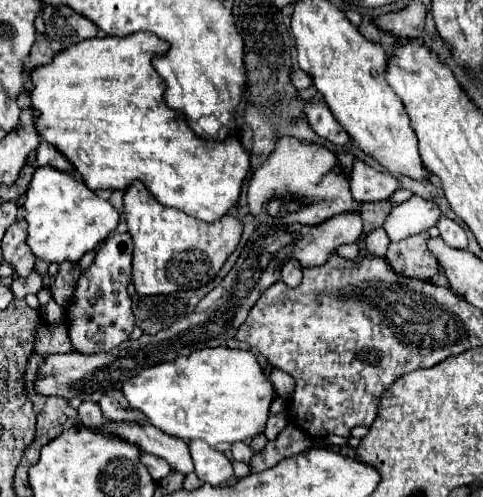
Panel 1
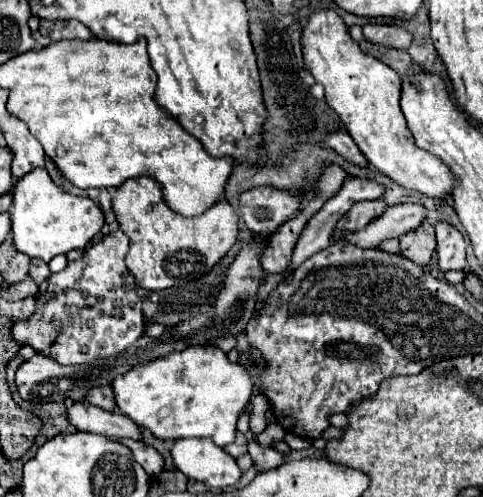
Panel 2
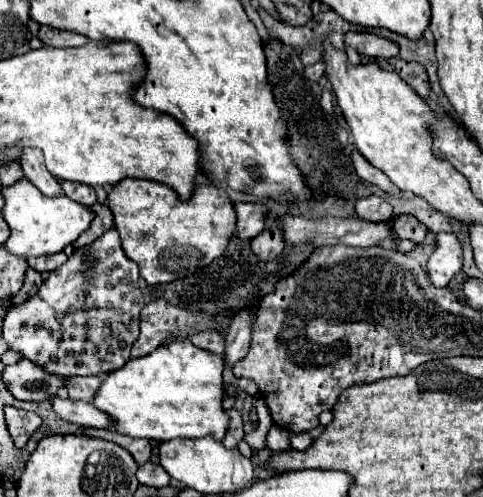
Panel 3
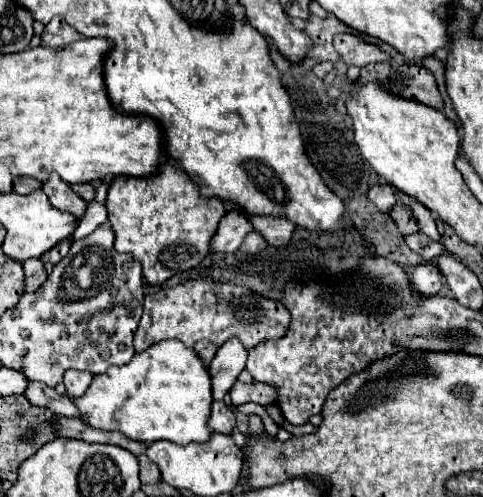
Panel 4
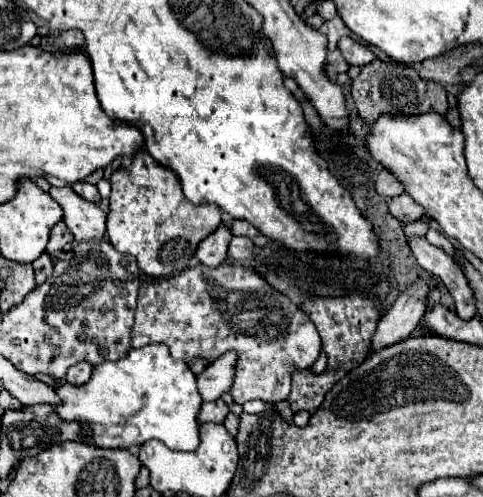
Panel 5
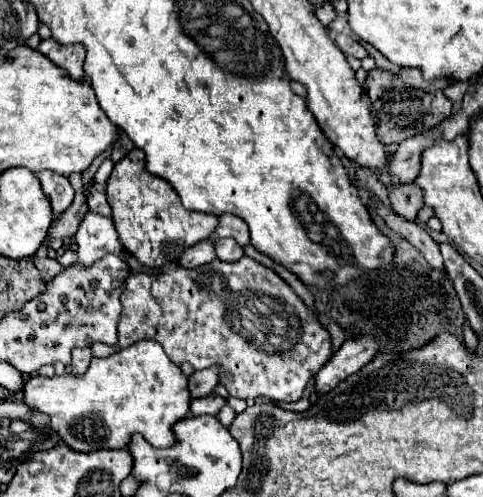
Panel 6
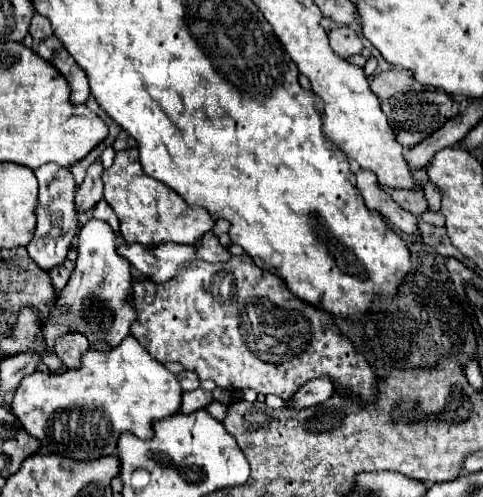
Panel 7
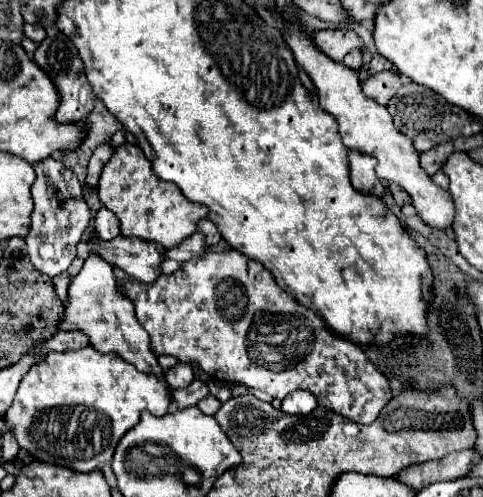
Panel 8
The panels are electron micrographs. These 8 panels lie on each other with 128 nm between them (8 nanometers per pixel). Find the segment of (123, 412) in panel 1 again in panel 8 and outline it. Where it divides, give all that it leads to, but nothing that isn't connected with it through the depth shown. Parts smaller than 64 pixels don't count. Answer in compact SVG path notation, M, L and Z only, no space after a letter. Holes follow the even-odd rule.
M58 332L48 342L44 342L42 350L36 350L36 352L46 354L48 350L62 352L62 350L78 350L78 348L84 348L84 346L88 346L88 336L84 336L82 332Z

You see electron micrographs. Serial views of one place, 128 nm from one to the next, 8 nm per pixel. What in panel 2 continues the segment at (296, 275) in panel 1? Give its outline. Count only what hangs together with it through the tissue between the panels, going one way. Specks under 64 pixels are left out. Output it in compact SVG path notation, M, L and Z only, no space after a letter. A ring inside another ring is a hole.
M300 212L298 216L290 218L286 224L282 224L270 238L270 246L262 256L262 266L266 272L288 272L288 264L292 258L292 248L296 246L296 240L300 232L304 230L304 224L310 218Z

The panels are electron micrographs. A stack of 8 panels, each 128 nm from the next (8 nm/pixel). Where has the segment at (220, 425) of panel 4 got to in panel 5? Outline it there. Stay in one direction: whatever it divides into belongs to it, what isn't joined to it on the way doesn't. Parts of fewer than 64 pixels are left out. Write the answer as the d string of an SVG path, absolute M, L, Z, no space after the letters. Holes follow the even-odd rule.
M218 400L218 402L204 402L202 404L202 410L200 410L200 422L224 422L228 414L228 406L224 400Z

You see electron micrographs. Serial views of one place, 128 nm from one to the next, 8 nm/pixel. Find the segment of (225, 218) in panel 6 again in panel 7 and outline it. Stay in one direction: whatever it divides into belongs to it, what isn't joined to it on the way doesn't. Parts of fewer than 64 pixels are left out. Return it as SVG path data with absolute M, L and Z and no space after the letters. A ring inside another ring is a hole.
M220 218L220 220L216 220L216 226L214 226L214 230L212 230L212 232L222 240L224 246L230 246L230 244L232 244L232 238L230 238L230 234L228 234L228 228L230 228L230 224Z

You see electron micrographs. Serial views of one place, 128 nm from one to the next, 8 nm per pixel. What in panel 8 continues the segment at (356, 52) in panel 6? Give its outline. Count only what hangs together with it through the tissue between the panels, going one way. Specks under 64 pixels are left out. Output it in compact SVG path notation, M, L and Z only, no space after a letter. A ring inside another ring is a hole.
M352 28L318 30L318 32L312 32L310 36L314 38L316 46L336 62L340 62L350 50L362 48L362 40Z

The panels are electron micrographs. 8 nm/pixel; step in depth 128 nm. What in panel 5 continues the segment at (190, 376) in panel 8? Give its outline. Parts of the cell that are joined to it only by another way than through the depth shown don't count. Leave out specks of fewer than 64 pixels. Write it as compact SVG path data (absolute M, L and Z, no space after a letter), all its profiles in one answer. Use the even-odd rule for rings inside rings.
M224 352L224 356L216 358L202 374L198 374L198 390L204 402L218 400L224 392L230 390L236 360L236 352Z

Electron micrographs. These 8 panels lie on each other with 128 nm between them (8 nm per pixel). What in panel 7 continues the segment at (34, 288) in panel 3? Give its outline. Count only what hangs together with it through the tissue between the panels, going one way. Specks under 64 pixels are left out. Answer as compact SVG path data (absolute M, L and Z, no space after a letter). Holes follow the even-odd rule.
M64 260L64 264L60 264L60 268L56 268L56 270L52 268L52 272L48 272L50 278L52 278L52 284L54 284L54 290L56 290L56 292L64 290L64 286L66 286L68 280L70 280L72 270L74 270L74 262Z

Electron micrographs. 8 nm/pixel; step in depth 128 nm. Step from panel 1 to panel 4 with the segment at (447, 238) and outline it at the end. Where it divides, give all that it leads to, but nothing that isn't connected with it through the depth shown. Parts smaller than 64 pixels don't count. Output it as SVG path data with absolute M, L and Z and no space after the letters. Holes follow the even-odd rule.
M424 262L412 270L412 284L422 296L436 296L442 288L442 280L436 262Z

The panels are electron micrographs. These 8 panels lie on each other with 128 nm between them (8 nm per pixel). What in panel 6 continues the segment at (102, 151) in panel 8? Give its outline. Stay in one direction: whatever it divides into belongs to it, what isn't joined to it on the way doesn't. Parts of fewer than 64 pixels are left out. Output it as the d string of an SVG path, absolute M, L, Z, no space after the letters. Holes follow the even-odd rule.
M86 188L84 190L78 190L70 208L66 208L60 218L52 224L50 232L48 232L48 238L50 240L70 240L74 234L76 234L76 228L84 216L84 212L88 212L88 206L86 206Z

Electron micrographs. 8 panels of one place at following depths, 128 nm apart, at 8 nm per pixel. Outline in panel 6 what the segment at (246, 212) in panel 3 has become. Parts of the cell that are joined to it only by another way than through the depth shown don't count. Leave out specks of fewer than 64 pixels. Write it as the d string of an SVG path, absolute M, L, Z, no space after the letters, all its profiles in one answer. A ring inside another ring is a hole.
M204 240L194 244L192 248L188 248L182 258L180 258L180 266L182 268L196 268L202 264L210 264L216 258L216 250L212 248L212 240Z

